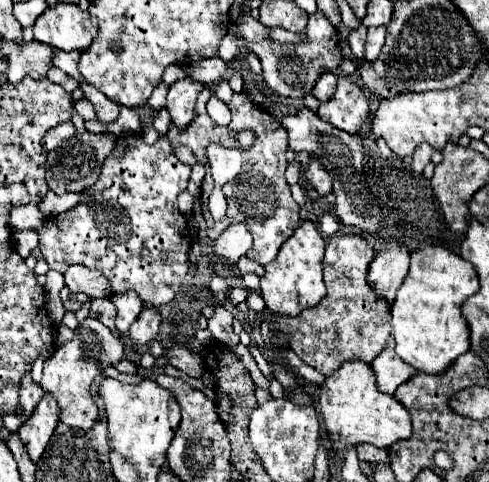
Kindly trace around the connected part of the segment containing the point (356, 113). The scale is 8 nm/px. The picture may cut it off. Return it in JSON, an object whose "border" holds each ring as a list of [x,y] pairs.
{"border":[[[339,74],[335,96],[327,104],[321,104],[317,114],[325,122],[331,122],[335,128],[355,134],[369,116],[369,98],[365,88]]]}

